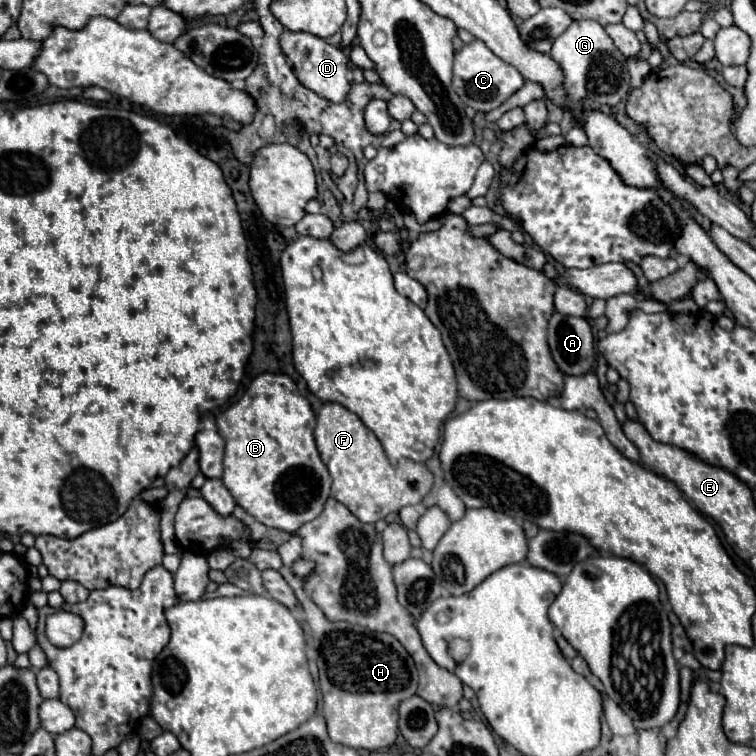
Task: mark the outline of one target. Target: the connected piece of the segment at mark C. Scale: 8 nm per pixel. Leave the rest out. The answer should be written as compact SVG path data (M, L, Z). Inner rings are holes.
M475 40L471 44L465 44L455 54L455 92L463 100L465 106L471 106L479 112L491 112L493 108L501 106L509 96L513 96L517 90L523 88L525 80L523 76L509 64L505 64L501 58L497 58L481 40Z

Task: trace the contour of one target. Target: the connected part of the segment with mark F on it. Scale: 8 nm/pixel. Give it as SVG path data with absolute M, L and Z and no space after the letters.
M327 402L319 410L315 442L333 480L331 496L345 504L353 516L365 524L375 524L379 518L399 512L403 506L419 504L433 488L433 474L425 464L403 460L393 466L387 460L377 436L353 412L337 402Z

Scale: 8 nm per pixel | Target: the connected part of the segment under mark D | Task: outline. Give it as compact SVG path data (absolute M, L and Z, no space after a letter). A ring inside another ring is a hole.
M289 30L283 32L279 42L285 56L293 60L293 70L305 88L313 90L315 94L331 102L341 102L345 100L345 96L349 96L349 88L351 88L349 58L339 46L333 46L327 40L321 40L319 36L307 32L289 32Z

